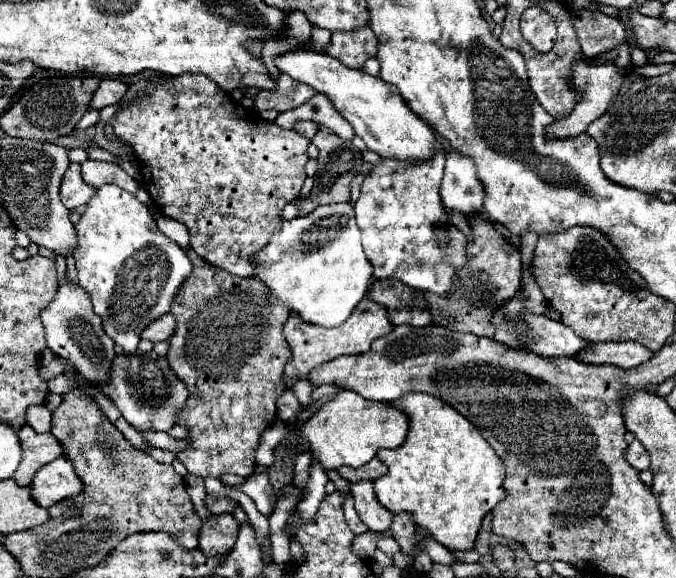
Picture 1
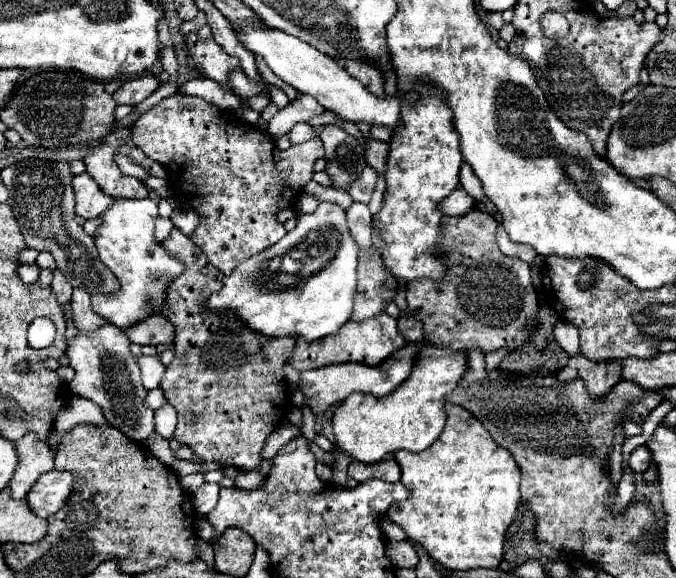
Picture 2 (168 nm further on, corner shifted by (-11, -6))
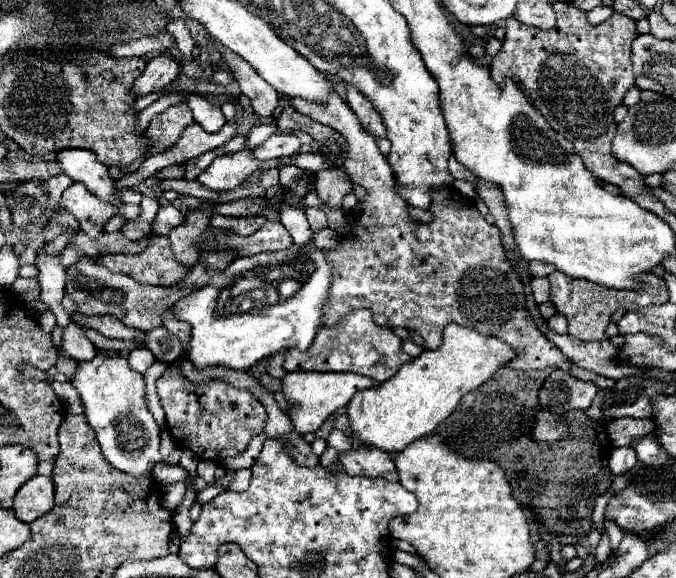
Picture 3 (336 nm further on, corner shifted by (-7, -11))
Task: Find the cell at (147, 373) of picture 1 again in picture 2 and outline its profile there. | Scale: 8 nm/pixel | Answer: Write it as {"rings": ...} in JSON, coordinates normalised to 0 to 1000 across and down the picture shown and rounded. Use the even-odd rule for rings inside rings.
{"rings":[[[237,670],[222,673],[222,676],[219,676],[219,683],[216,683],[216,690],[213,690],[213,704],[225,708],[225,711],[234,711],[234,708],[237,708],[237,704],[243,704],[246,697],[249,697],[249,690],[243,687],[243,676],[240,676]]]}

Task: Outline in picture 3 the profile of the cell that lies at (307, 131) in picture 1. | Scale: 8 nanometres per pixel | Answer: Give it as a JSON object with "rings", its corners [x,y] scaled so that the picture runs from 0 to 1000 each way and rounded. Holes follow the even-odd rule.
{"rings":[[[402,232],[393,246],[388,246],[373,260],[373,270],[379,277],[417,273],[417,270],[438,266],[441,256],[444,256],[444,242],[435,232]]]}

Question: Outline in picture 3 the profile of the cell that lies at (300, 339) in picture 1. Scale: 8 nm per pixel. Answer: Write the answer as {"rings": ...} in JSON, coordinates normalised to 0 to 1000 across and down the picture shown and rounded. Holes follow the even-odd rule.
{"rings":[[[536,533],[515,540],[512,554],[503,554],[494,567],[473,567],[467,588],[459,595],[453,609],[426,606],[417,633],[423,644],[438,644],[438,640],[524,644],[544,651],[550,657],[574,657],[604,623],[607,616],[595,606],[595,588],[580,571],[556,564],[550,540]]]}

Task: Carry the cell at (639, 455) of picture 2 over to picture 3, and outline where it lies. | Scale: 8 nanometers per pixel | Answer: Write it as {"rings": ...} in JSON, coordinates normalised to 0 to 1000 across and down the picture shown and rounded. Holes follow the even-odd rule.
{"rings":[[[920,772],[920,775],[908,775],[902,782],[902,796],[899,796],[899,810],[905,813],[905,820],[926,820],[929,813],[935,813],[941,803],[941,782],[935,772]]]}

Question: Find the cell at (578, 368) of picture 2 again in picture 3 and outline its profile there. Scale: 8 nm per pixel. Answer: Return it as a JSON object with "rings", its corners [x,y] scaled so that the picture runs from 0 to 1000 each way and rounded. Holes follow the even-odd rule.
{"rings":[[[820,640],[802,664],[796,692],[802,702],[814,706],[820,716],[834,716],[840,709],[867,709],[885,668],[879,661],[864,661],[837,647],[831,640]]]}

